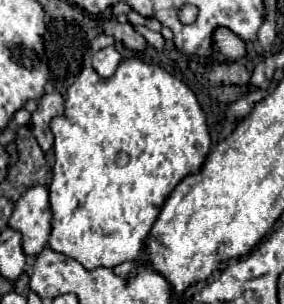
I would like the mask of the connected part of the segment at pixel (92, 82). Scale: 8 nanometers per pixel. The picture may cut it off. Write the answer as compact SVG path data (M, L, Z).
M128 59L118 65L118 71L110 79L102 79L96 75L90 63L84 63L80 73L76 75L74 83L66 91L66 111L64 115L52 119L50 129L54 133L54 167L52 167L52 183L50 183L50 207L52 207L52 235L50 235L50 249L64 253L78 263L82 263L86 269L96 269L96 267L116 267L124 261L138 261L144 257L146 241L150 235L150 229L168 199L168 195L174 191L174 187L188 175L198 173L206 161L206 155L210 151L210 133L206 127L206 115L196 101L196 95L176 77L166 73L162 67L148 65L140 59Z

